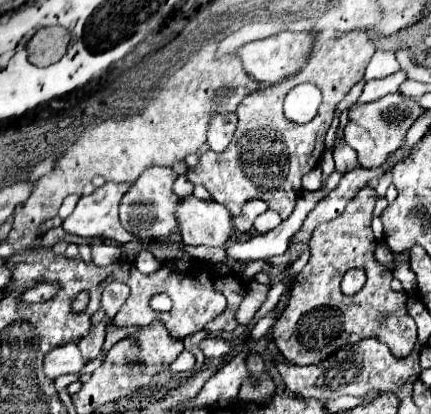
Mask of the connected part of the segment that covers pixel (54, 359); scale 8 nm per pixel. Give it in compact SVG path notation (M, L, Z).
M76 342L58 346L50 350L44 358L44 372L48 378L56 380L64 374L78 374L86 366L86 360L80 354L80 348Z

